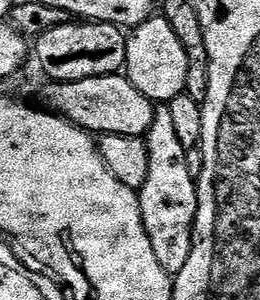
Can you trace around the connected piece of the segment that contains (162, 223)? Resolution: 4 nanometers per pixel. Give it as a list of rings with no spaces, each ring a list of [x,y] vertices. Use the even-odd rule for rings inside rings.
[[[169,106],[155,107],[152,126],[144,139],[148,146],[148,178],[144,178],[144,186],[137,189],[138,205],[156,259],[173,278],[180,274],[180,270],[184,270],[192,254],[194,223],[198,213],[196,176],[193,171],[190,173],[190,160],[186,157],[189,156],[188,150],[180,146],[180,137],[172,123]]]

